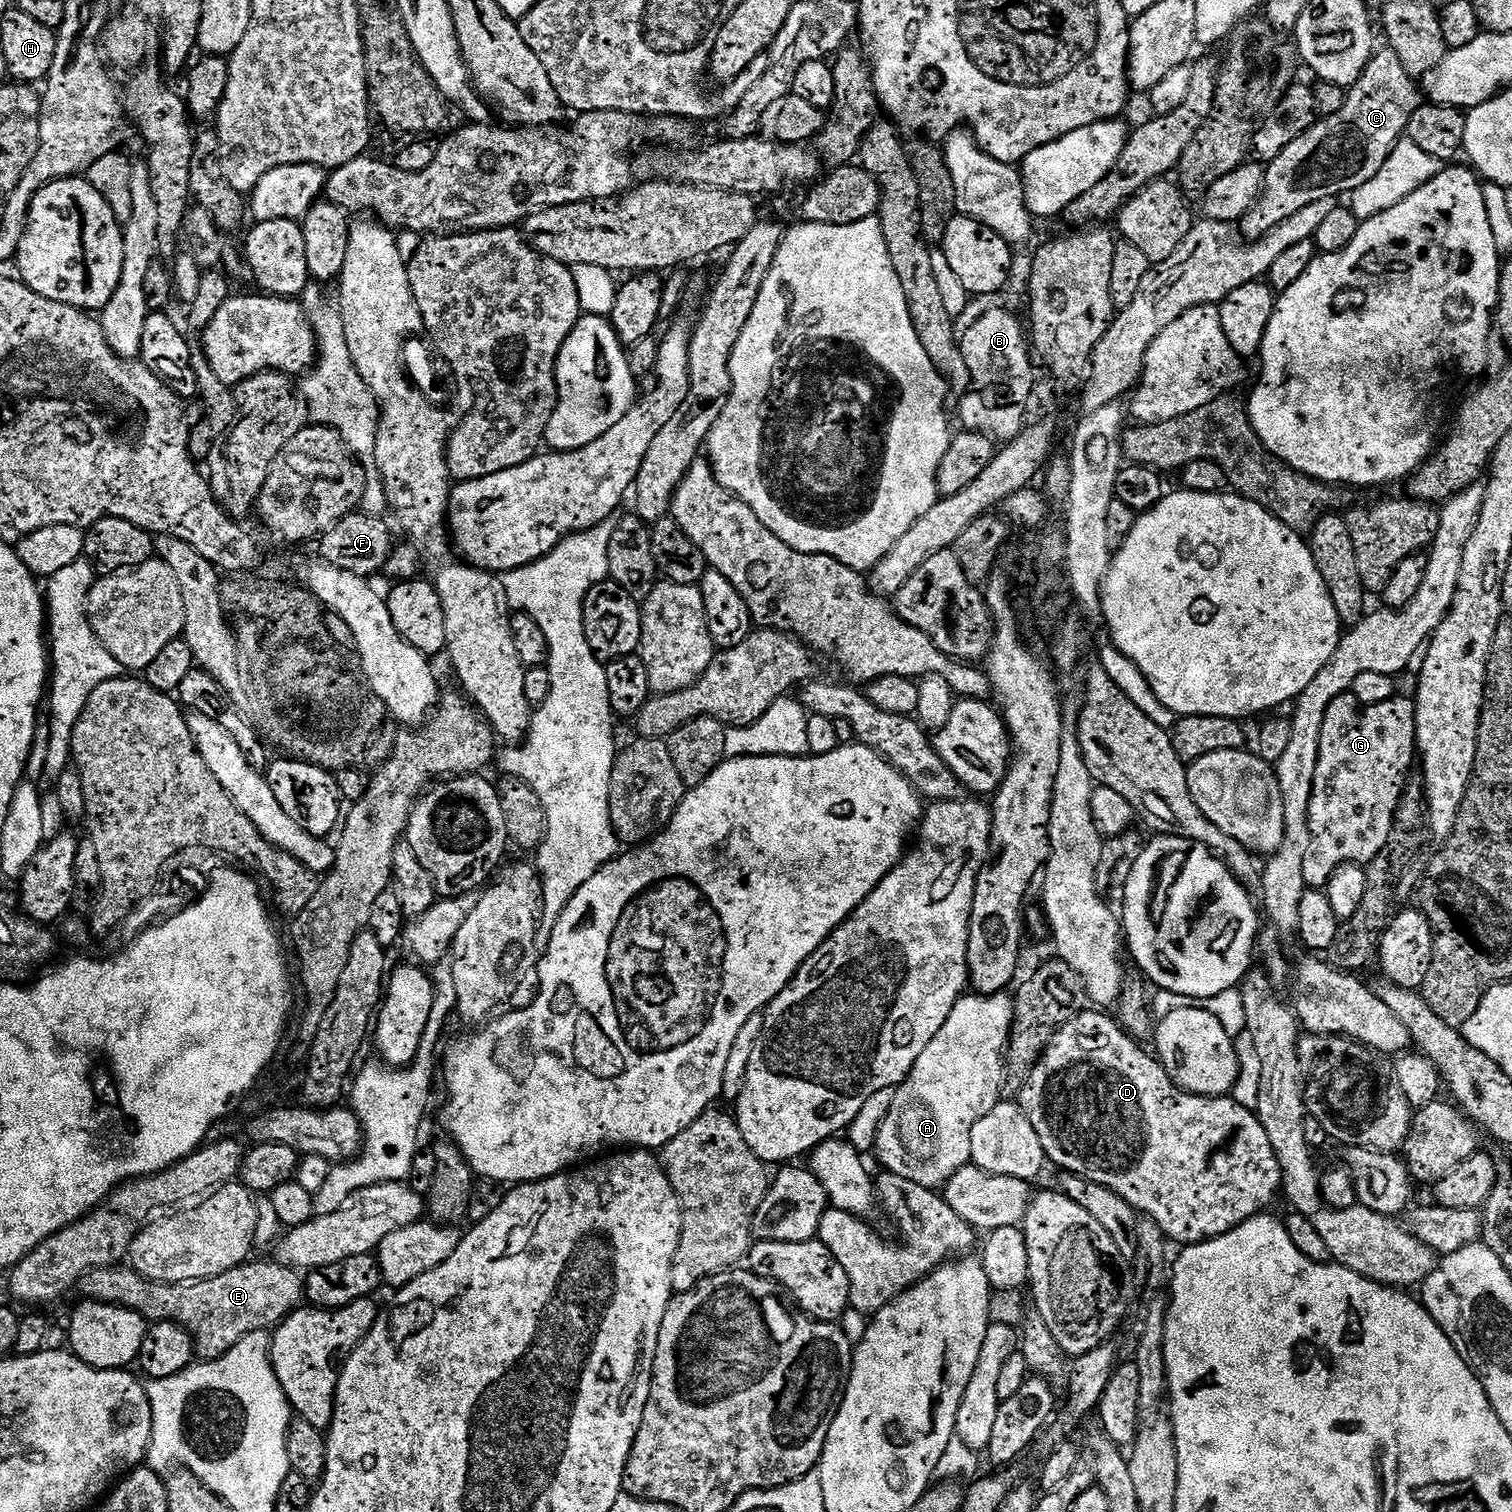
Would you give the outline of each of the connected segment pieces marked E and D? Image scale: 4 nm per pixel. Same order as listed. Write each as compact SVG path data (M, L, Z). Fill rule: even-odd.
M275 1258L255 1260L239 1264L234 1270L226 1270L226 1274L218 1274L214 1278L174 1282L173 1284L147 1280L131 1266L95 1268L86 1273L83 1278L82 1289L84 1288L85 1292L83 1295L87 1299L97 1300L100 1304L117 1304L119 1308L134 1310L149 1322L165 1320L179 1324L191 1336L195 1355L201 1361L217 1360L219 1356L229 1352L235 1344L242 1342L242 1338L246 1338L246 1334L275 1329L281 1320L297 1311L305 1299L305 1277L297 1269L292 1268L289 1264L281 1264Z
M1085 1010L1080 1013L1079 1016L1075 1016L1070 1022L1064 1024L1056 1032L1056 1037L1048 1043L1048 1049L1044 1051L1044 1055L1040 1057L1040 1061L1034 1066L1034 1070L1028 1075L1027 1080L1024 1081L1022 1087L1019 1089L1018 1103L1020 1108L1026 1114L1026 1118L1030 1118L1030 1126L1034 1126L1034 1130L1038 1130L1038 1142L1042 1142L1042 1150L1044 1151L1045 1157L1049 1161L1052 1160L1057 1164L1058 1167L1064 1168L1063 1170L1069 1176L1081 1176L1084 1180L1090 1182L1098 1182L1100 1186L1106 1186L1110 1190L1114 1190L1116 1194L1122 1198L1126 1198L1126 1202L1130 1202L1130 1206L1136 1209L1137 1213L1143 1214L1147 1219L1152 1220L1161 1227L1164 1231L1167 1239L1174 1242L1177 1240L1180 1246L1187 1246L1190 1244L1200 1244L1204 1240L1212 1240L1215 1236L1221 1236L1226 1234L1230 1230L1237 1228L1239 1224L1245 1224L1247 1220L1252 1220L1255 1216L1267 1213L1268 1208L1272 1203L1281 1195L1282 1185L1284 1183L1284 1174L1280 1169L1280 1163L1278 1162L1278 1154L1274 1154L1274 1146L1270 1146L1270 1138L1266 1138L1266 1130L1262 1130L1262 1122L1256 1117L1255 1111L1249 1105L1240 1105L1231 1095L1226 1096L1196 1096L1192 1092L1181 1092L1168 1076L1168 1072L1164 1069L1163 1064L1160 1063L1159 1059L1151 1051L1143 1052L1145 1050L1136 1040L1128 1035L1120 1026L1115 1019L1112 1020L1100 1010Z

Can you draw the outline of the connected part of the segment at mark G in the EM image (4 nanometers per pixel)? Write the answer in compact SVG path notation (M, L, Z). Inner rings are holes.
M1345 694L1330 702L1326 722L1322 722L1322 742L1318 750L1318 770L1314 770L1314 786L1310 798L1310 846L1302 862L1305 885L1312 890L1327 889L1328 880L1343 864L1368 865L1386 846L1394 826L1396 811L1406 785L1408 771L1414 768L1416 751L1416 702L1403 694L1381 704L1360 704Z

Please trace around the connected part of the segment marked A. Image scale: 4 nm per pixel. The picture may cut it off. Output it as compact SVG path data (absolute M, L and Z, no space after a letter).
M1007 991L1000 992L997 996L964 994L956 1001L954 1010L950 1010L950 1018L946 1018L942 1030L938 1030L938 1034L934 1034L930 1046L926 1046L926 1050L922 1050L918 1062L914 1062L914 1066L910 1070L908 1077L895 1089L892 1106L880 1127L880 1133L876 1139L874 1156L880 1159L880 1164L886 1171L893 1172L893 1177L896 1180L906 1180L909 1184L917 1184L923 1188L940 1190L943 1189L950 1177L959 1168L964 1168L970 1163L972 1159L972 1155L970 1154L970 1134L977 1122L982 1118L986 1118L986 1114L990 1114L990 1110L994 1110L994 1106L1001 1103L1002 1096L1000 1096L1000 1091L1005 1091L1006 1088L1006 1053L1008 1050L1008 1038L1012 1034L1012 1024L1015 1018L1016 1006L1013 997Z

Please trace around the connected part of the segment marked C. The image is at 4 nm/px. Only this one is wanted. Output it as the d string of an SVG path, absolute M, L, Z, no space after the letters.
M1390 47L1381 48L1381 52L1379 49L1364 67L1364 75L1347 89L1348 97L1338 114L1317 119L1316 124L1294 138L1294 142L1290 142L1290 146L1286 146L1278 158L1267 161L1260 197L1238 224L1239 235L1245 241L1261 240L1267 232L1274 230L1274 226L1286 222L1290 214L1298 214L1298 210L1310 206L1310 202L1340 198L1343 192L1344 195L1351 193L1353 188L1362 186L1362 182L1370 182L1370 178L1382 170L1382 162L1386 162L1393 146L1407 133L1410 117L1422 103L1422 94L1415 77L1410 75L1406 66L1402 66L1398 54Z

